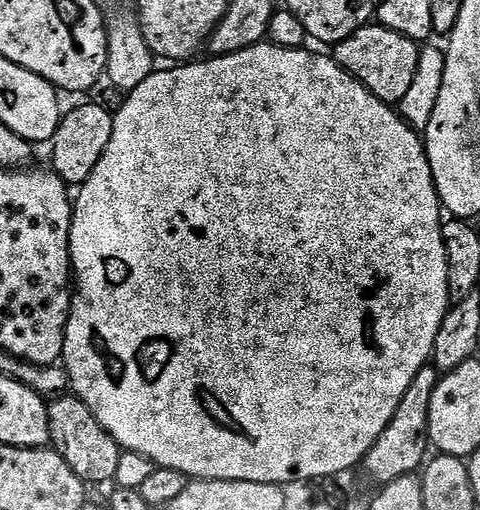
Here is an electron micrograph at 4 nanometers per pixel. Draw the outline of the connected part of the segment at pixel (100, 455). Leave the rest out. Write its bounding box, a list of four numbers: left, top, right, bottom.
[47,394,121,486]

